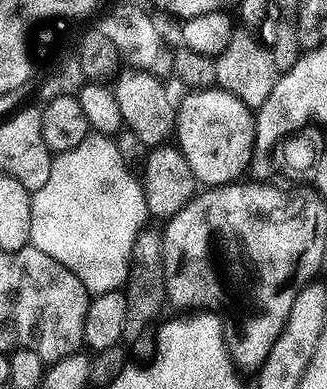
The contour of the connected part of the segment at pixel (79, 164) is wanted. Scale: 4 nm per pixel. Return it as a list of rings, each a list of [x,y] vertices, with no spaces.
[[[91,134],[80,146],[51,159],[48,182],[30,198],[30,244],[68,266],[94,296],[125,285],[132,246],[148,224],[142,181],[130,172],[131,165],[120,158],[118,145],[111,137]]]

